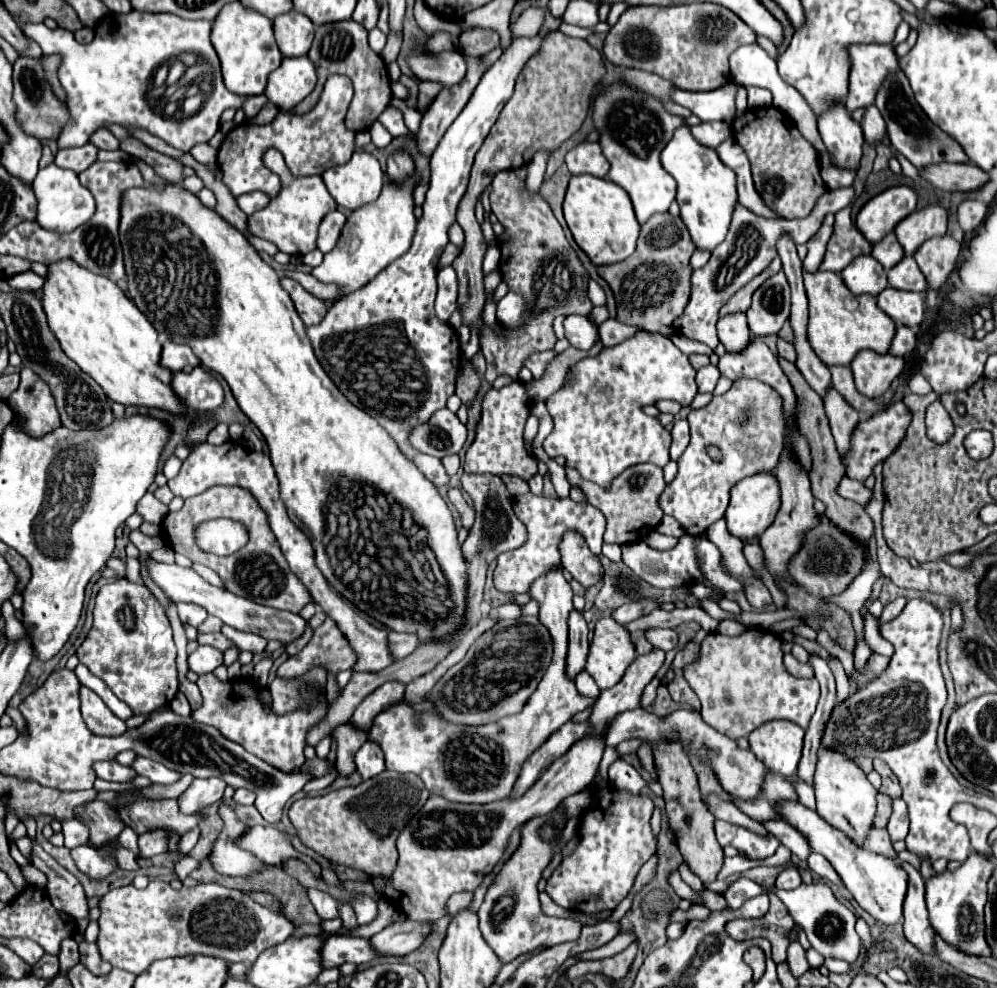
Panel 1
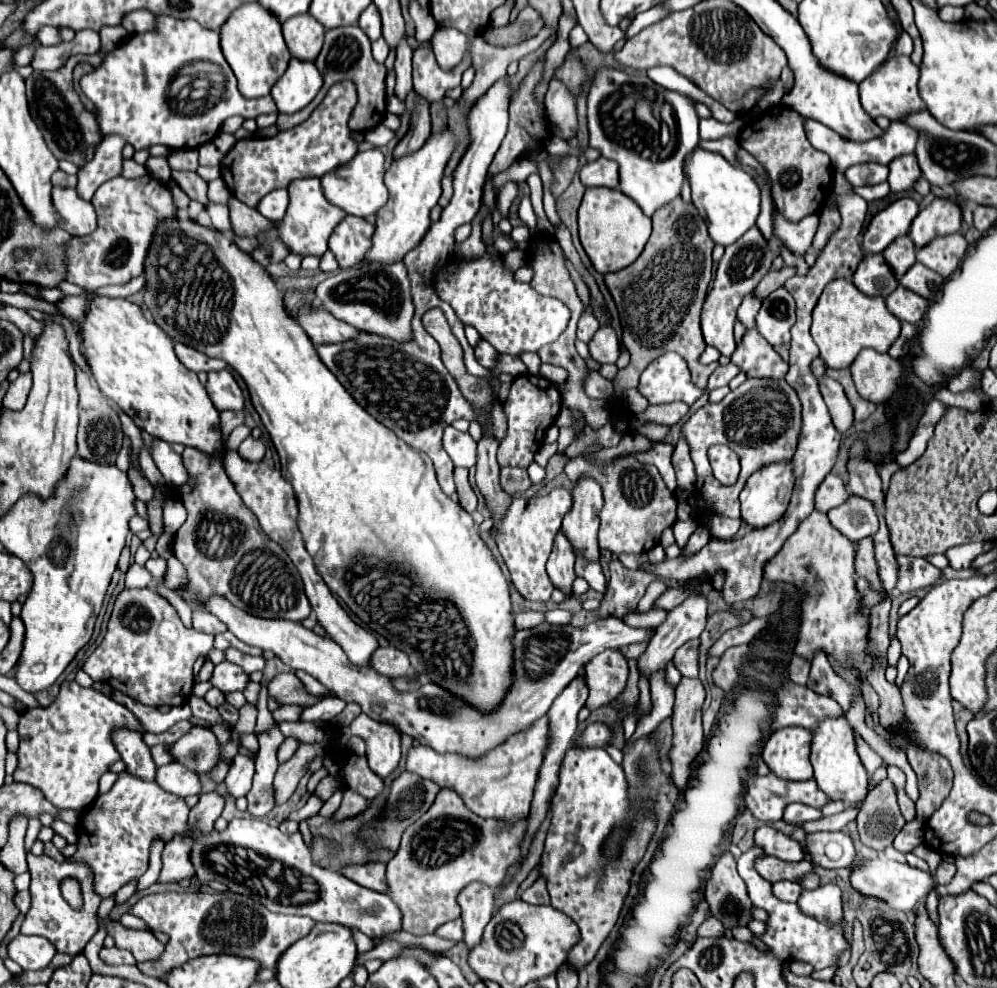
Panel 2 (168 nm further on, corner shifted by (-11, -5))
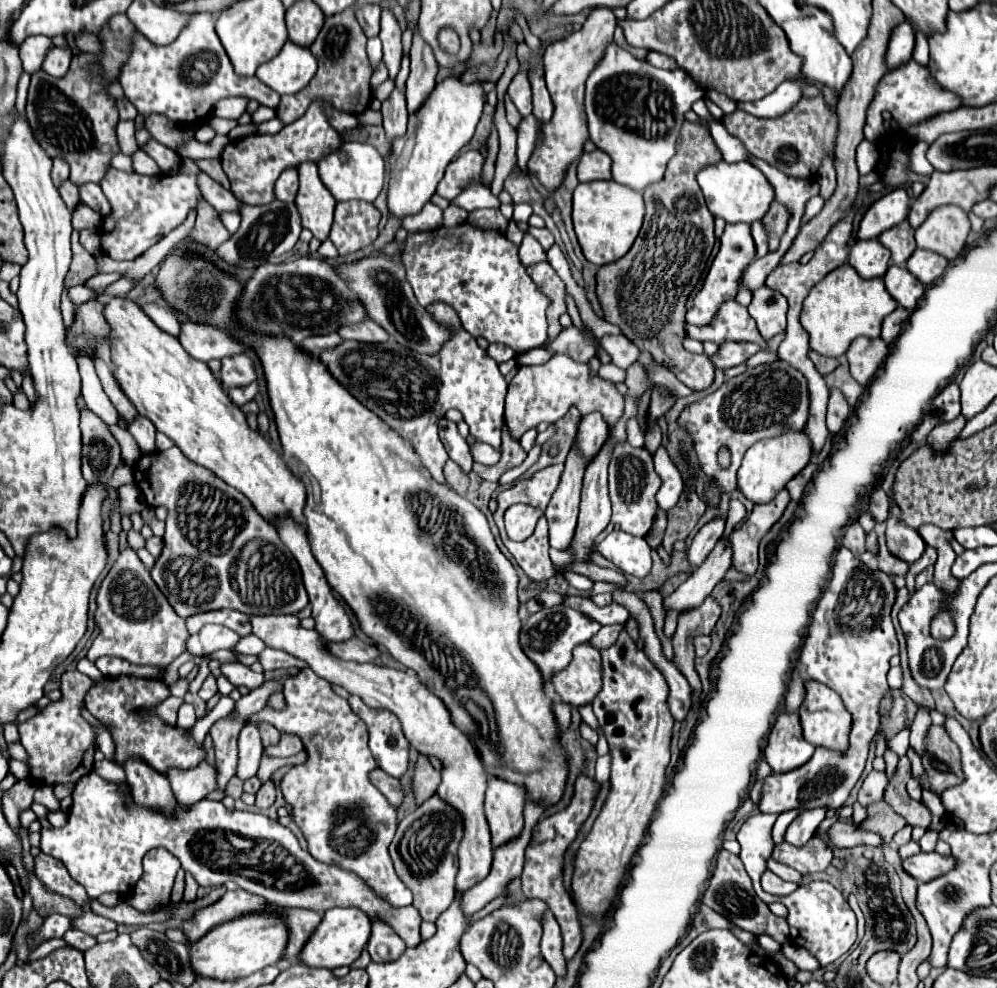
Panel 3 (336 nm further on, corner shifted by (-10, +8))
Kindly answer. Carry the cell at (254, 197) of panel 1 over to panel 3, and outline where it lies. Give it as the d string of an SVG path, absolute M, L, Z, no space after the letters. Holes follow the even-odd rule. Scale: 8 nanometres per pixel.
M287 168L277 184L275 184L275 194L277 194L277 200L281 202L293 202L295 196L297 196L297 190L299 190L299 180L297 180L297 168Z

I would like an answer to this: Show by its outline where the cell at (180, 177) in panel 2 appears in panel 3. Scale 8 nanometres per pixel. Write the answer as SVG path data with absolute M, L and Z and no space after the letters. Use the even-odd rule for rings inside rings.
M205 172L199 174L199 188L203 198L221 214L221 212L239 212L239 200L231 190L225 190L221 184L211 180Z

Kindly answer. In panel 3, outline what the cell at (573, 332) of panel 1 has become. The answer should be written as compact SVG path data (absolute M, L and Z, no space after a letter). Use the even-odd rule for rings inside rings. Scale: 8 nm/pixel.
M623 334L619 336L603 336L601 338L601 346L605 348L605 352L611 356L611 362L619 368L629 368L633 362L637 362L641 350L631 344Z

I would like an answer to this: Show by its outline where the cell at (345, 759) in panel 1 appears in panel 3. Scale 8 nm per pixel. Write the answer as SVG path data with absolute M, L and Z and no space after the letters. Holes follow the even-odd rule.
M375 768L375 770L371 772L371 782L373 782L373 786L389 800L391 806L395 806L395 808L401 806L405 792L403 792L403 786L401 786L401 782L399 782L397 778L389 776L389 774L383 772L381 768Z

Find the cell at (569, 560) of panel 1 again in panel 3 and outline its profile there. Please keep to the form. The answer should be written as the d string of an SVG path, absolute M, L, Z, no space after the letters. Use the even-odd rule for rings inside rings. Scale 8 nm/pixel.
M591 412L591 414L583 416L579 434L577 434L577 444L579 444L579 450L583 450L583 456L595 458L595 454L607 440L607 434L609 434L609 426L607 426L603 414Z

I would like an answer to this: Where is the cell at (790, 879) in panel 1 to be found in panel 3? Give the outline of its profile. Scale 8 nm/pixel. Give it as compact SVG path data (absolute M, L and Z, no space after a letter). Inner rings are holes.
M763 872L763 874L761 874L761 886L763 886L765 892L777 894L777 896L791 894L791 892L797 888L797 884L785 882L785 880L781 880L779 876L775 876L773 872Z

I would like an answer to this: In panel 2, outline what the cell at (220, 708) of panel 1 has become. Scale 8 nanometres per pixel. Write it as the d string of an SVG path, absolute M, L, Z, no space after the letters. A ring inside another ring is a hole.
M286 737L286 739L282 741L282 745L278 747L278 751L276 751L276 755L278 755L278 763L286 763L286 761L296 753L296 749L298 749L298 739L294 739L294 737Z

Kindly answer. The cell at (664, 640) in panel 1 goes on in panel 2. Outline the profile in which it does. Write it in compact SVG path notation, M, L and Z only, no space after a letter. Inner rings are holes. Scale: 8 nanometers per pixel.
M692 639L688 643L684 643L676 657L674 657L674 667L684 675L684 677L698 677L698 645L700 641L698 639Z

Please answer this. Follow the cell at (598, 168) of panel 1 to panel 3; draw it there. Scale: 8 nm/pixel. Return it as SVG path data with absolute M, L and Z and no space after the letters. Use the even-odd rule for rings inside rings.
M601 150L583 154L577 164L577 178L579 182L611 180L611 158Z

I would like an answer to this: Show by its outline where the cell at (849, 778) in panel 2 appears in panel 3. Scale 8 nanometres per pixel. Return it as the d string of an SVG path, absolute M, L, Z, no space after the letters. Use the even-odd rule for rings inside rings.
M807 680L805 700L799 706L799 718L801 718L801 726L803 726L803 736L813 746L825 746L825 748L833 748L833 750L847 748L847 734L851 730L851 714L845 710L839 694L835 694L835 690L831 690L829 686L825 686L817 680Z

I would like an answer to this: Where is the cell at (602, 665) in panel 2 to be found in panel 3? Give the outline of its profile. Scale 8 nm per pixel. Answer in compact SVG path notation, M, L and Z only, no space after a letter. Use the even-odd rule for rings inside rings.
M579 644L573 650L573 660L559 674L551 676L551 684L561 702L581 706L591 702L601 686L601 656L591 644Z

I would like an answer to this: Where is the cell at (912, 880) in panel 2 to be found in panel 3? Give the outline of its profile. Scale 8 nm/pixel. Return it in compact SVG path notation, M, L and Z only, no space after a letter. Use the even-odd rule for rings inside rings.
M919 852L907 860L903 860L903 868L919 882L929 882L933 878L939 878L955 868L953 856L941 856L937 852Z

